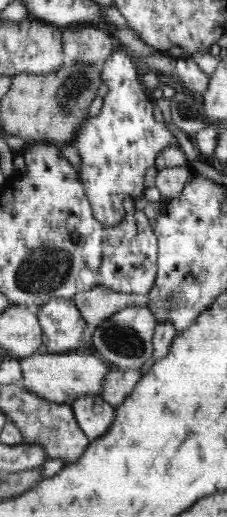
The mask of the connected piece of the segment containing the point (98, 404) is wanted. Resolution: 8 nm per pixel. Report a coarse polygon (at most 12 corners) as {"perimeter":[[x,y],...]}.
{"perimeter":[[100,394],[79,396],[70,406],[91,441],[105,434],[115,406]]}

